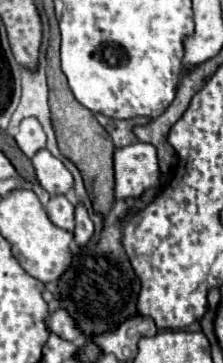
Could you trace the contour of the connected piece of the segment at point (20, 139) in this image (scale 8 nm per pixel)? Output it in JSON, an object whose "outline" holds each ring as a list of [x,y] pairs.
{"outline":[[[28,117],[20,123],[18,127],[18,133],[16,133],[16,143],[18,147],[28,155],[32,157],[36,151],[44,149],[46,147],[46,135],[42,131],[42,125],[34,119],[34,117]]]}

